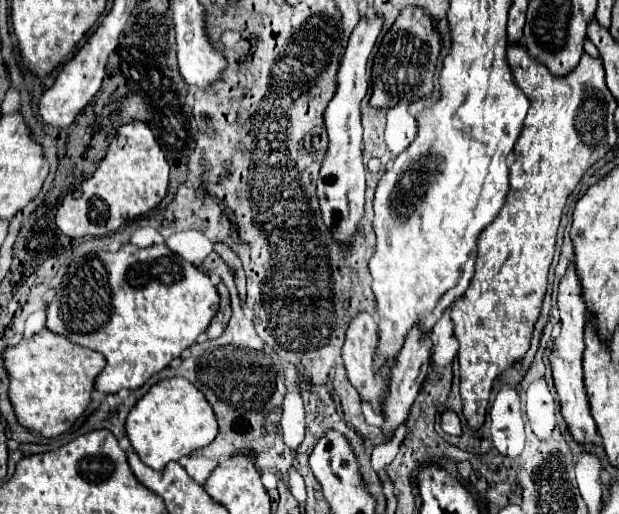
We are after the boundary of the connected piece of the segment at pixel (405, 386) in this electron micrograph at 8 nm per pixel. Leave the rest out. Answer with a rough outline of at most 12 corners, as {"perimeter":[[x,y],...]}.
{"perimeter":[[407,334],[391,368],[383,434],[405,424],[429,372],[429,334]]}

